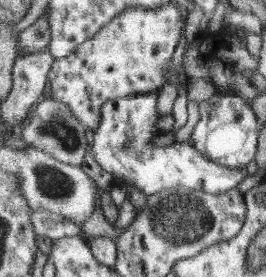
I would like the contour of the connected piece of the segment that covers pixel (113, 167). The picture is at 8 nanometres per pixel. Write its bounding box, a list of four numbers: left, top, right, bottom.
[91,90,249,196]

